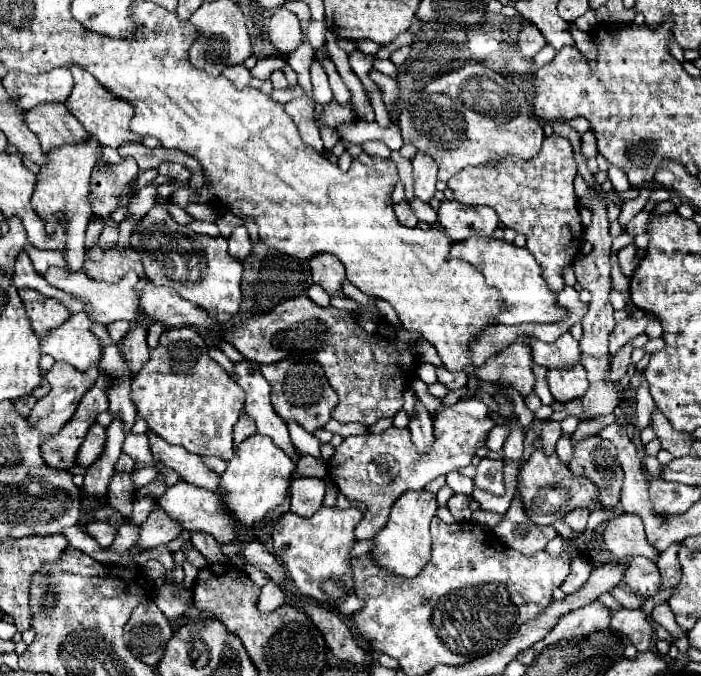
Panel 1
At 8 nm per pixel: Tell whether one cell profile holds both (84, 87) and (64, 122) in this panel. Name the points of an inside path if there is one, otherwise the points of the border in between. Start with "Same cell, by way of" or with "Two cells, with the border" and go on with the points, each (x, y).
Two cells, with the border (64, 103), (67, 110), (94, 137)

